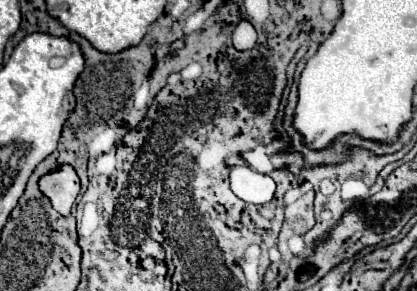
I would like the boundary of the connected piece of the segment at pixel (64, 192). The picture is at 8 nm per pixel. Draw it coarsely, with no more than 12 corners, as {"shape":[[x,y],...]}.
{"shape":[[58,164],[38,188],[54,210],[68,216],[80,194],[70,164]]}

